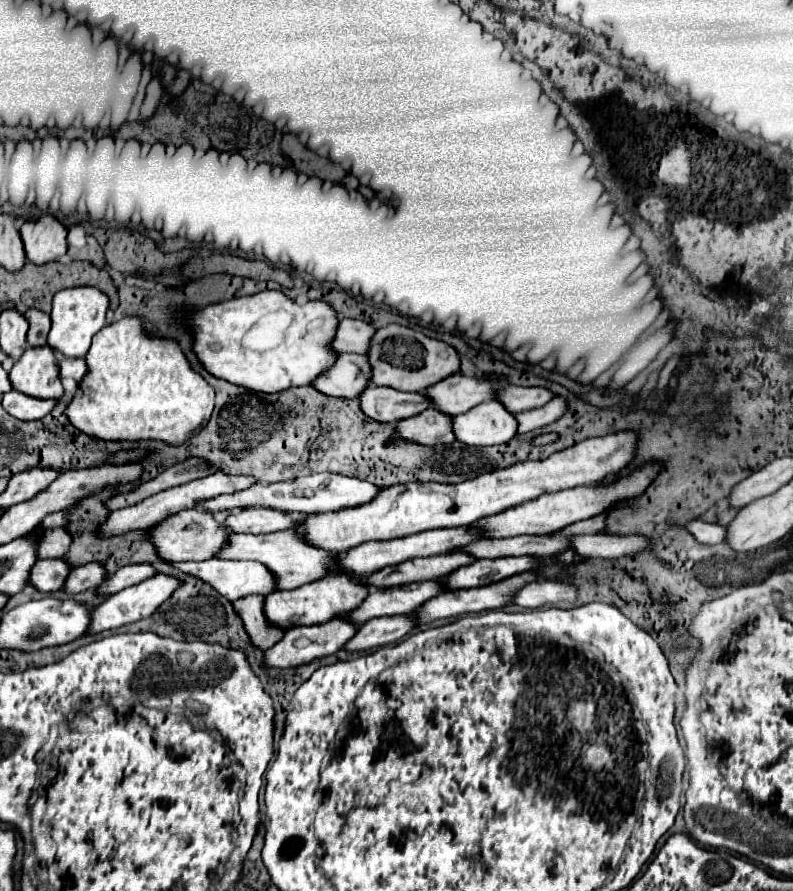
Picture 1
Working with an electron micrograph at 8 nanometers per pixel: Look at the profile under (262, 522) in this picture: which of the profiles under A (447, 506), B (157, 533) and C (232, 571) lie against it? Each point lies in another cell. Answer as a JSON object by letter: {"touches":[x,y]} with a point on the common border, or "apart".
{"A":{"touches":[297,523]},"B":{"touches":[225,528]},"C":"apart"}

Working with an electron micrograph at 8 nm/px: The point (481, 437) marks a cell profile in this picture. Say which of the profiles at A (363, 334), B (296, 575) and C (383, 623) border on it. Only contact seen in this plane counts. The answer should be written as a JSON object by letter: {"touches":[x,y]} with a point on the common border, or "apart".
{"A":"apart","B":"apart","C":"apart"}

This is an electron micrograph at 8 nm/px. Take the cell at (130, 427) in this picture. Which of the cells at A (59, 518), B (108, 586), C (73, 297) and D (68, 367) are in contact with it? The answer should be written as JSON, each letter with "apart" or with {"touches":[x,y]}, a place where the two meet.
{"A":"apart","B":"apart","C":{"touches":[91,341]},"D":{"touches":[85,370]}}

